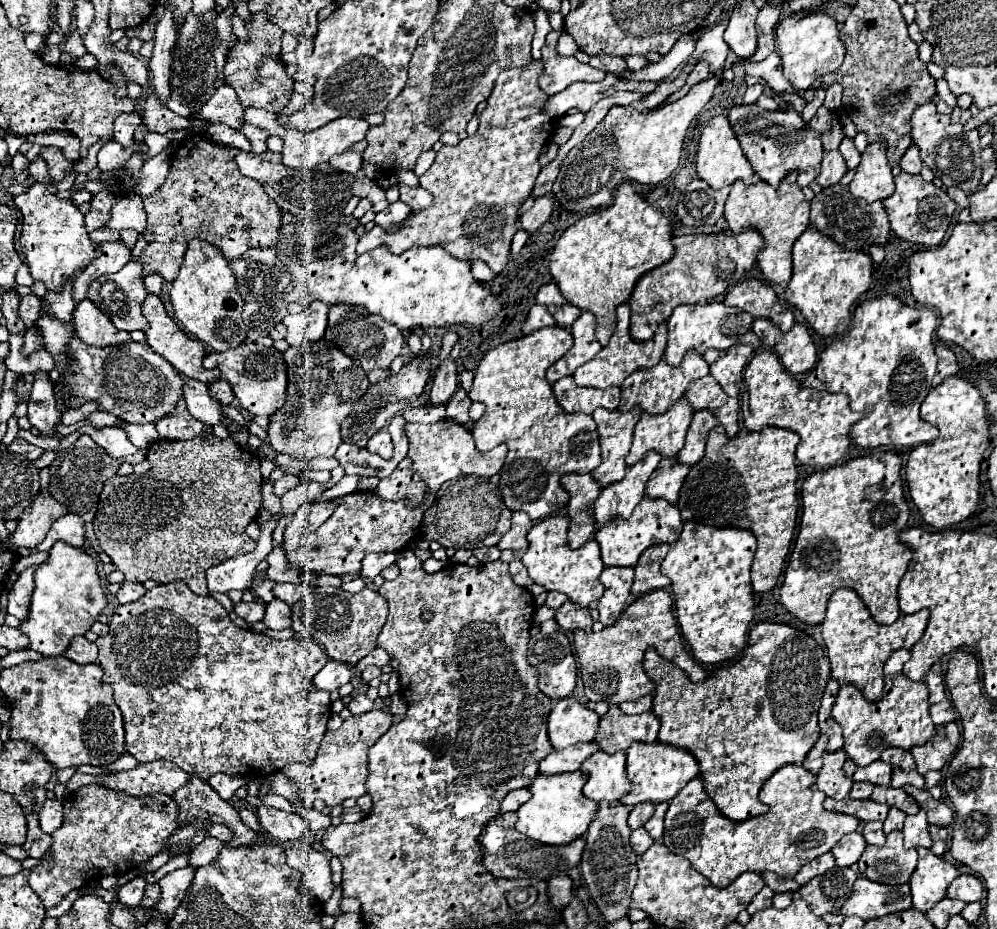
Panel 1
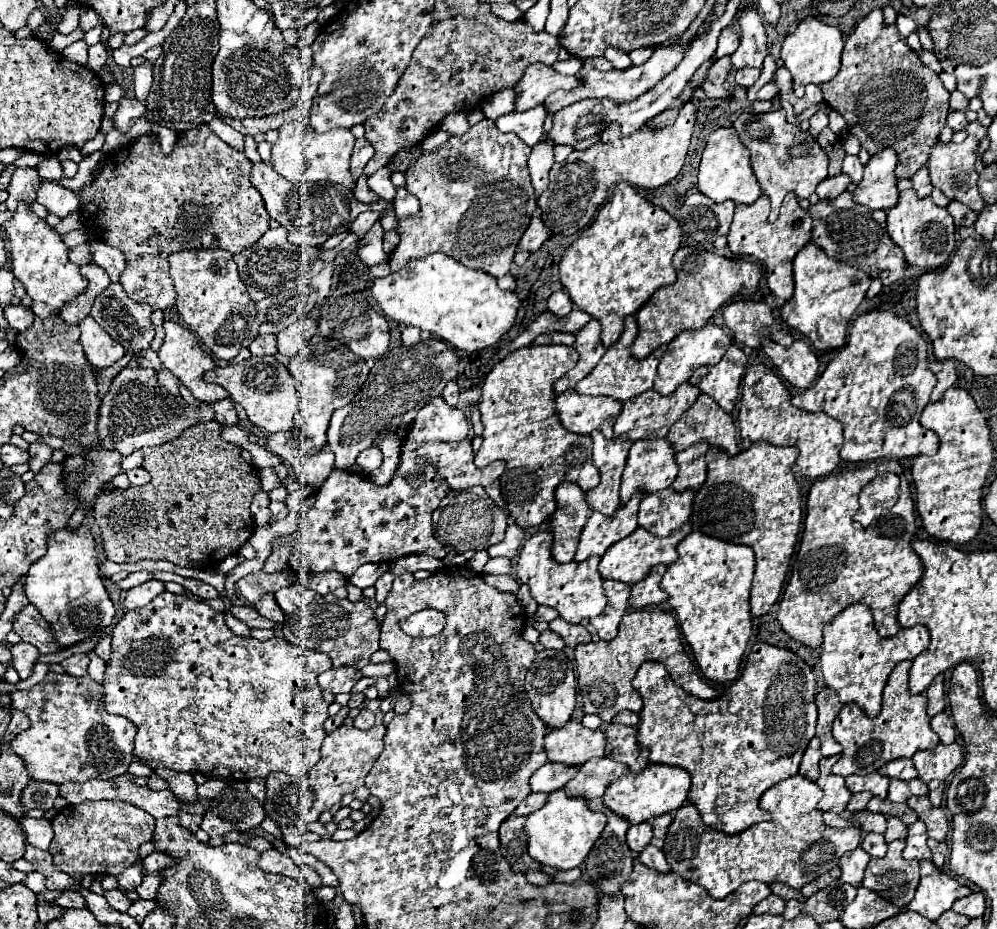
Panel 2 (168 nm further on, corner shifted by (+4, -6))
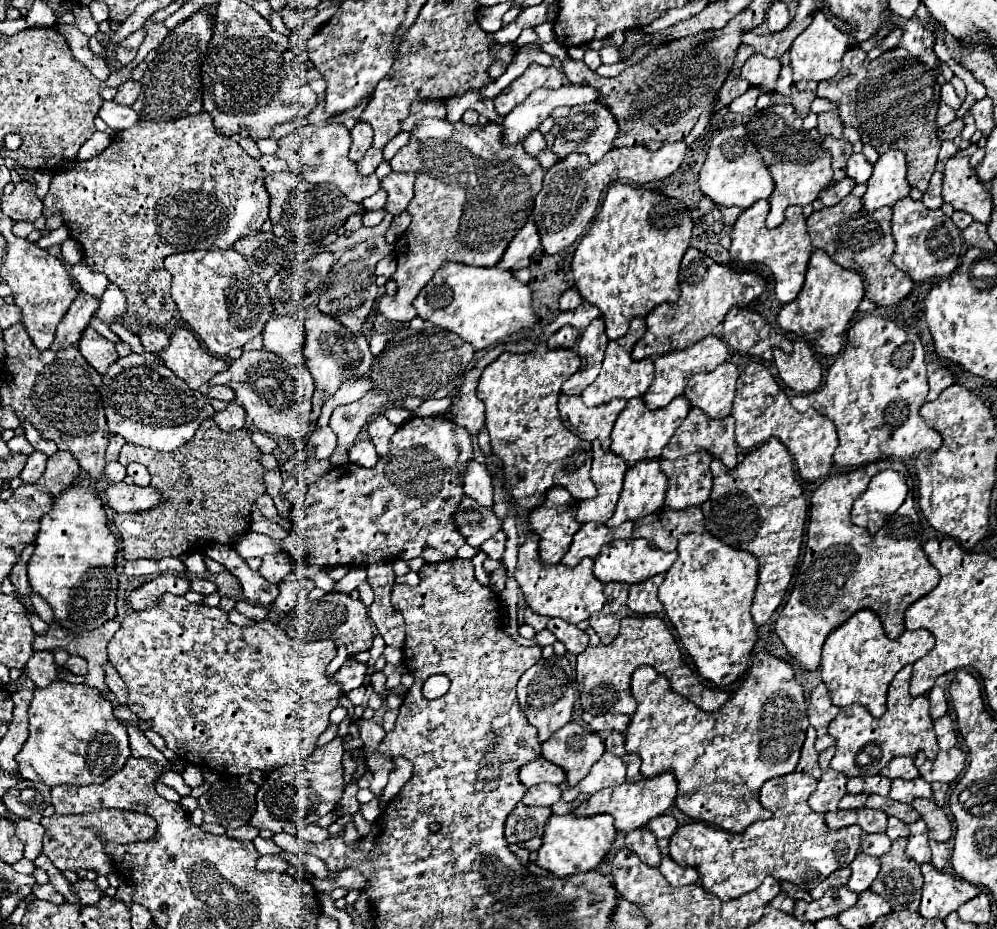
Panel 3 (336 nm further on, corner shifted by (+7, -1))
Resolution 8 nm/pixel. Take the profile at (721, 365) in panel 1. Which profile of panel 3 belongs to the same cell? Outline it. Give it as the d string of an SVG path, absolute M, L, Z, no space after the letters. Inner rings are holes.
M724 362L712 372L694 374L686 382L684 396L692 402L692 406L702 408L710 418L724 418L732 410L732 402L736 396L736 378L736 364Z

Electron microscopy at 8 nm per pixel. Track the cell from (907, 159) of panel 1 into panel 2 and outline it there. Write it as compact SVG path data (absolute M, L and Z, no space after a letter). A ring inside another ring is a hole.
M925 167L925 169L919 169L919 173L917 173L911 181L913 181L913 189L915 189L921 197L929 197L929 195L931 195L933 185L931 185L931 179L929 179L929 171L927 171L927 167Z

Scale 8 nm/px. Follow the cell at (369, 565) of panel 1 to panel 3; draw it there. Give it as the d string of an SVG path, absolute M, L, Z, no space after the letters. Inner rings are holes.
M350 568L348 570L348 574L340 580L340 582L336 582L336 588L334 588L334 592L344 592L344 594L350 594L358 584L362 584L366 580L366 568Z

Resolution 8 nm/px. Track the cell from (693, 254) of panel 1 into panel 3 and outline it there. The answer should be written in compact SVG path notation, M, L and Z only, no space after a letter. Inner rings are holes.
M688 248L680 264L680 288L682 292L678 302L662 302L644 318L646 334L636 342L632 350L634 360L662 356L676 348L682 350L700 338L710 336L732 306L746 306L762 294L764 278L754 272L734 272L724 264L716 264L704 252Z

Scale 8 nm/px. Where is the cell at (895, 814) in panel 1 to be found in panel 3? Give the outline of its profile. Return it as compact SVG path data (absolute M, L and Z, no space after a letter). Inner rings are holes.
M890 816L890 818L888 818L886 836L888 836L890 840L896 840L896 838L900 838L900 836L908 836L908 824L904 824L902 820Z

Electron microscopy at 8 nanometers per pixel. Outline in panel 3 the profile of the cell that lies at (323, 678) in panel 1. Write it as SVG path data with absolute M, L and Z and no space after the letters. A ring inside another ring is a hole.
M348 658L342 664L342 668L334 674L334 680L342 686L344 692L350 692L350 690L364 684L364 676L366 676L366 666L356 662L354 658Z

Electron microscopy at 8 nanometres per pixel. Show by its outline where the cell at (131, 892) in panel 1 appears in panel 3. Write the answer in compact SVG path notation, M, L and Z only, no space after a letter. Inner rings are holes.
M90 880L76 882L76 894L78 894L80 902L84 902L86 906L96 904L100 898L104 898L104 892L96 886L96 882L90 882Z

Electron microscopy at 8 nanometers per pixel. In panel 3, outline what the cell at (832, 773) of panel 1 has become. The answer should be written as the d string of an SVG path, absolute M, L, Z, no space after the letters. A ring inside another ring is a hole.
M826 770L822 774L822 778L818 780L818 788L816 792L810 796L808 804L812 810L816 812L830 812L830 810L838 810L838 802L840 798L846 794L846 776L836 772L836 770Z

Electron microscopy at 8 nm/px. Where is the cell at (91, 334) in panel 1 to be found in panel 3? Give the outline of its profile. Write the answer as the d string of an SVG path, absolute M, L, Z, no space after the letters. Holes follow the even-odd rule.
M88 326L78 342L80 354L88 360L88 364L98 372L104 374L108 370L108 366L118 358L116 346L114 342L106 340L104 336L100 336L92 326Z

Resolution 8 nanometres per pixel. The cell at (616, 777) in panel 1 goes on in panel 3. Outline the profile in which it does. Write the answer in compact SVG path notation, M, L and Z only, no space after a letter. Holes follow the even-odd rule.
M606 752L592 766L592 770L588 772L588 776L584 780L580 780L572 788L564 788L562 790L562 800L572 802L572 800L582 798L582 796L592 796L598 790L608 788L608 786L616 786L616 784L620 784L624 780L626 780L626 764L618 756Z

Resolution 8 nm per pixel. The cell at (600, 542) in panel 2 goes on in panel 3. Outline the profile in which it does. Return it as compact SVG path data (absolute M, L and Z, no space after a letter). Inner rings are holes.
M626 520L624 524L620 524L616 528L610 528L610 526L600 524L600 522L582 524L582 528L574 536L570 550L562 558L562 564L576 566L584 556L596 558L596 554L600 554L600 548L604 544L610 544L612 540L618 540L618 538L630 538L632 526L634 526L632 520Z

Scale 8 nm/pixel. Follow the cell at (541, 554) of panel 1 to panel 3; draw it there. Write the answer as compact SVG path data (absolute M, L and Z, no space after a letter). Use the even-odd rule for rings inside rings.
M528 538L524 544L518 546L518 566L516 566L514 578L516 578L518 586L524 592L526 604L534 612L546 614L550 618L562 618L562 620L566 620L570 624L578 624L578 622L590 618L594 612L602 610L602 606L606 602L606 596L602 592L604 584L594 578L592 566L594 566L592 558L584 558L574 568L564 566L564 564L546 566L546 564L540 562L538 540Z

